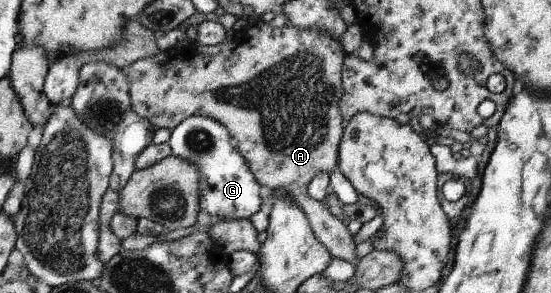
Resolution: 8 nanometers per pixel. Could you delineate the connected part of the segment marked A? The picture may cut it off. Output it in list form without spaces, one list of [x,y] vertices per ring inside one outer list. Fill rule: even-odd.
[[[256,19],[254,23],[250,24],[247,31],[240,31],[239,35],[232,41],[225,40],[216,45],[202,45],[196,39],[188,46],[167,49],[165,51],[160,51],[159,54],[155,54],[155,56],[136,60],[124,71],[130,86],[132,109],[139,114],[141,118],[149,121],[154,127],[154,130],[160,128],[173,129],[180,122],[183,122],[183,119],[189,118],[189,116],[207,116],[223,124],[232,136],[236,149],[243,155],[243,158],[247,160],[247,164],[251,167],[251,172],[253,172],[255,180],[257,180],[261,186],[267,186],[271,189],[287,190],[289,195],[294,198],[296,203],[307,215],[311,230],[313,230],[319,242],[323,243],[323,246],[325,246],[333,257],[347,260],[347,262],[351,262],[351,264],[355,265],[358,262],[358,258],[355,256],[357,241],[353,238],[353,235],[349,233],[347,226],[339,220],[339,218],[334,217],[329,211],[328,205],[325,205],[322,200],[317,200],[316,196],[312,195],[308,190],[309,182],[311,182],[311,179],[317,176],[319,172],[331,174],[331,172],[337,168],[338,148],[344,133],[345,125],[343,118],[341,118],[341,114],[339,114],[339,100],[341,100],[341,96],[343,96],[341,70],[343,70],[343,61],[346,57],[341,43],[337,42],[335,38],[331,38],[329,34],[321,34],[317,28],[305,28],[305,30],[303,30],[303,28],[297,28],[297,26],[278,28],[271,26],[271,24],[261,19]]]

